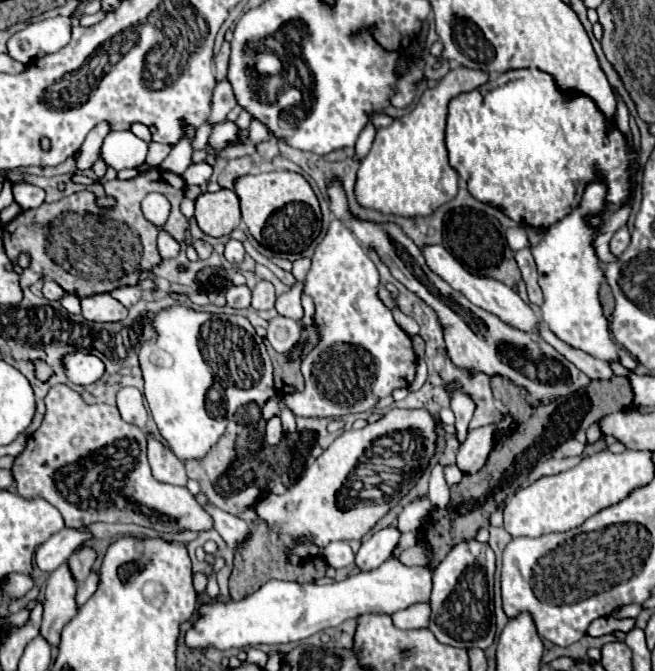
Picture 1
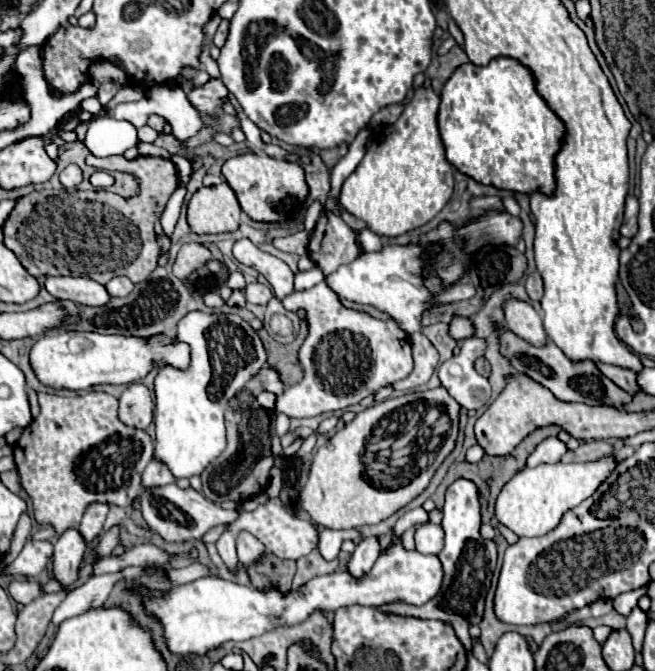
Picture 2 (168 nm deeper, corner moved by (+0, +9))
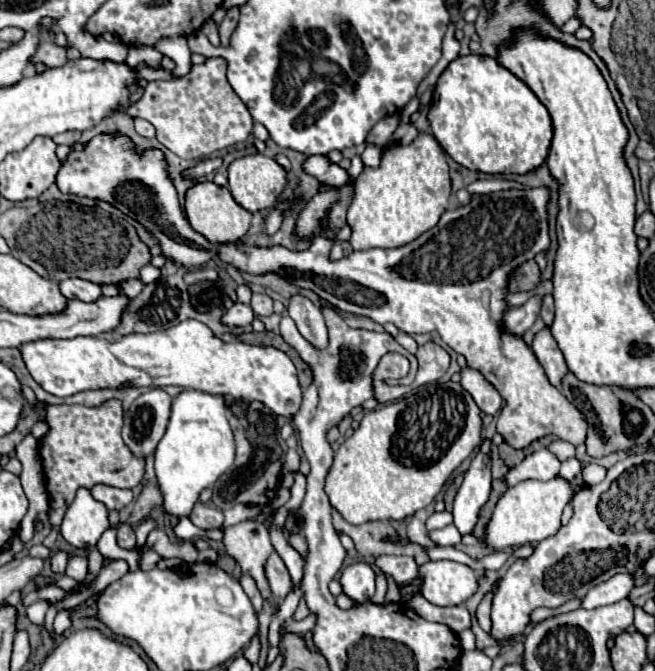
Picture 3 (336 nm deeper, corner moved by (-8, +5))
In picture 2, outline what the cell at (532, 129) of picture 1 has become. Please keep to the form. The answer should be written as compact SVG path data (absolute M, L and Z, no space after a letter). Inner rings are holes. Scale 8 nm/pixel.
M494 58L488 66L474 66L470 62L460 66L442 88L438 112L438 128L448 162L484 186L528 196L534 192L554 196L554 158L562 146L566 128L564 122L550 110L546 100L538 94L534 84L534 74L514 58Z

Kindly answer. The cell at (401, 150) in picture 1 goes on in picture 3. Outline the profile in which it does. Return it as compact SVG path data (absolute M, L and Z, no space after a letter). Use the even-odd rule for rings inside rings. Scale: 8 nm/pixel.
M418 134L418 138L408 146L388 146L382 154L380 168L364 168L354 182L354 188L354 200L348 208L348 226L352 228L350 244L354 250L368 250L376 246L398 248L410 244L438 224L438 218L448 208L448 198L452 192L446 154L432 134Z

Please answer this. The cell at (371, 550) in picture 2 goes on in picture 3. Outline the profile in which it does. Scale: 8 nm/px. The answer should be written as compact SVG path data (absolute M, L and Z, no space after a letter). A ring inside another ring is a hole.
M356 562L344 568L340 576L342 592L354 602L364 604L374 596L374 570L364 562Z

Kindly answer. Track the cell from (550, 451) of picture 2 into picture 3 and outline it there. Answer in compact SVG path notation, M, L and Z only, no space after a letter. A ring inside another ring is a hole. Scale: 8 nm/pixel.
M542 448L534 454L528 454L518 466L510 468L504 474L504 482L506 486L514 486L522 480L550 480L558 474L558 470L560 470L560 460L552 452Z

